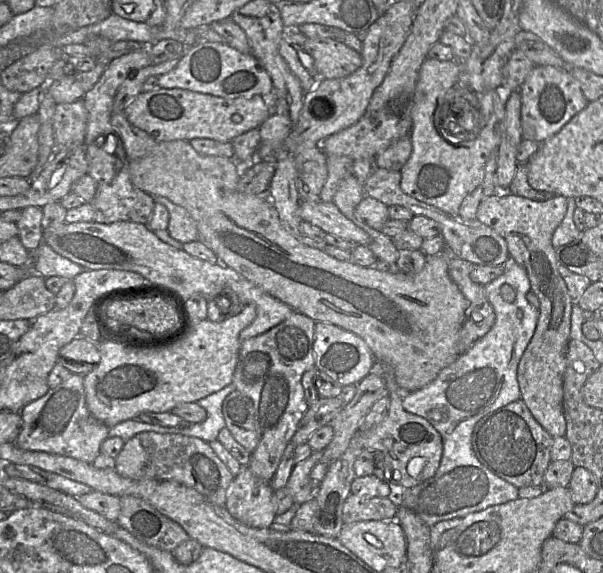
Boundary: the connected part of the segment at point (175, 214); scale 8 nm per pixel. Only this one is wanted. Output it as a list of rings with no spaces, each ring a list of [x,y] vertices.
[[[151,195],[155,203],[164,205],[169,212],[169,224],[167,231],[169,235],[182,244],[199,240],[196,222],[188,211],[171,200],[160,196]]]

